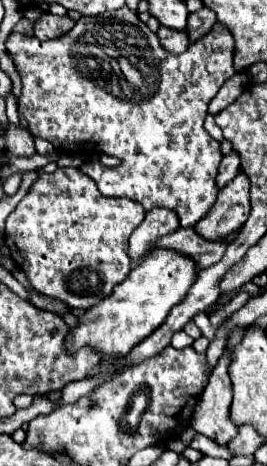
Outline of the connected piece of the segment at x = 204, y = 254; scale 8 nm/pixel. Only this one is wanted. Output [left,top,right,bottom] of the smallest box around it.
[151,227,237,271]

